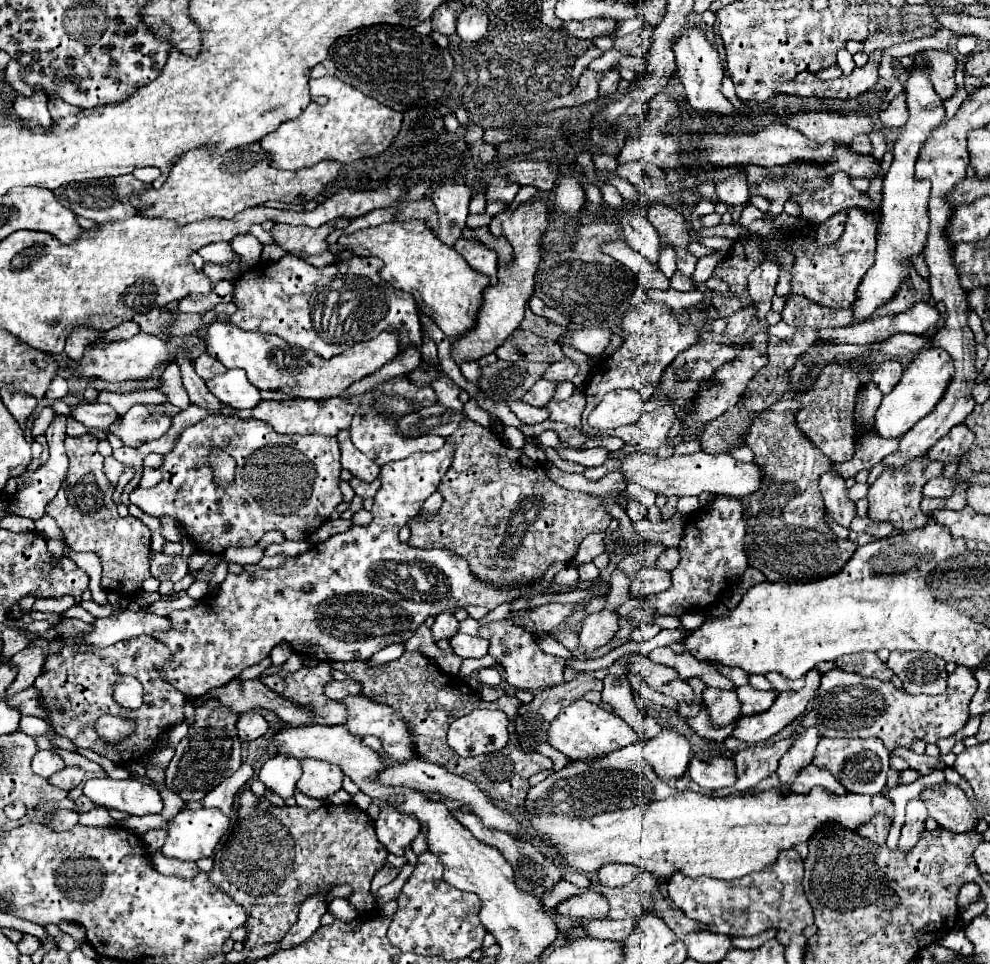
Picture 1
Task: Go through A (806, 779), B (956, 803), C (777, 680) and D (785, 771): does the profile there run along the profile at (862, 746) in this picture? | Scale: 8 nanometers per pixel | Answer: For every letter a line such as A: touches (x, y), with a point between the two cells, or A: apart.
A: touches (832, 774)
B: apart
C: apart
D: touches (815, 749)

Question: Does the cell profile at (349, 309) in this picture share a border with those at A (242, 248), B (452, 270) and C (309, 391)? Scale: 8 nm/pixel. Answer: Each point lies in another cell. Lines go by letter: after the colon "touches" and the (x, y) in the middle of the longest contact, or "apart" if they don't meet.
A: touches (253, 265)
B: touches (388, 282)
C: touches (311, 350)

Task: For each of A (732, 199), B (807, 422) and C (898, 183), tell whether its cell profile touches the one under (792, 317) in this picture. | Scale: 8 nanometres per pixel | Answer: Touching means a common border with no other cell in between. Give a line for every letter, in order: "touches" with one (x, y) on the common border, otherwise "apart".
A: apart
B: apart
C: touches (853, 313)

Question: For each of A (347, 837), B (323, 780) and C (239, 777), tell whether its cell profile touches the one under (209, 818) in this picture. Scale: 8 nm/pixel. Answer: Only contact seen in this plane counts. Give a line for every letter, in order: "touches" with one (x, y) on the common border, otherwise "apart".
A: touches (219, 840)
B: apart
C: touches (218, 808)

